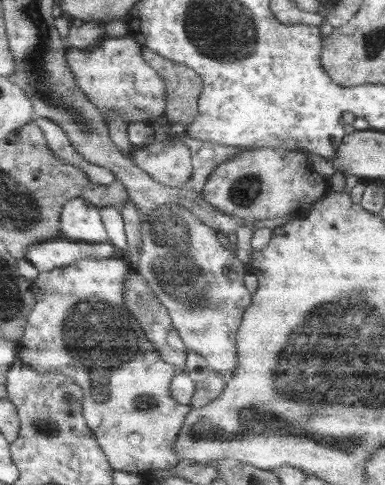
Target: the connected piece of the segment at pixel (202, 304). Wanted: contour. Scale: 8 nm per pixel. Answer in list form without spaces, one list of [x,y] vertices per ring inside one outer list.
[[[166,203],[149,215],[141,215],[141,219],[139,261],[133,271],[139,272],[146,279],[153,293],[167,308],[173,328],[185,348],[201,355],[215,374],[229,381],[238,363],[235,334],[242,323],[243,313],[252,300],[252,294],[243,283],[243,276],[249,272],[247,266],[237,260],[235,252],[231,253],[220,245],[216,236],[217,230],[199,221],[198,217],[186,211],[186,207]]]

